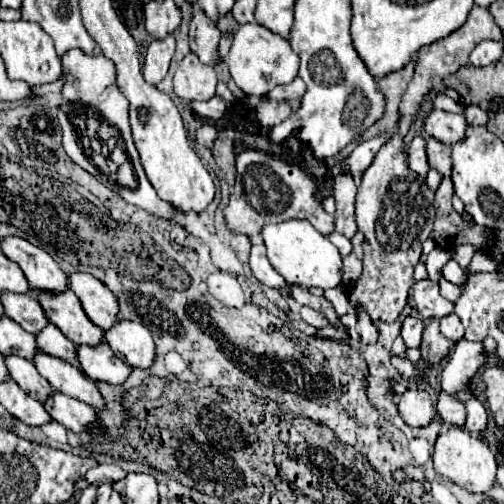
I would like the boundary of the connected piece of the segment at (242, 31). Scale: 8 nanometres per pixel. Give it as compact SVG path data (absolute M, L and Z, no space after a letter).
M256 23L242 25L236 31L226 63L230 67L230 75L234 83L246 95L256 95L256 97L266 97L276 85L290 83L298 75L298 67L300 67L300 59L292 51L290 41Z

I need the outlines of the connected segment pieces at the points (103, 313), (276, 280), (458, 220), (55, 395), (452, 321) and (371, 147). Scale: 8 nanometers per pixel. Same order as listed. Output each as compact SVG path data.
M70 273L68 287L76 293L84 313L96 327L108 331L118 321L118 301L102 281L90 273Z
M252 245L252 253L250 253L250 269L254 273L254 277L264 283L266 287L274 287L274 289L282 289L284 287L284 277L280 273L276 273L266 257L266 247L260 245Z
M444 177L434 199L436 207L436 221L432 239L438 247L452 251L458 245L472 243L476 249L486 249L492 243L492 233L488 229L478 227L476 223L470 223L462 217L462 213L456 213L452 207L452 181L450 177Z
M52 391L52 395L44 401L44 409L48 411L48 415L62 423L66 429L74 431L74 433L80 433L82 429L98 429L98 423L96 423L96 411L78 401L78 399L72 399L60 391Z
M454 313L440 319L440 331L442 331L442 335L446 335L452 341L460 341L464 335L464 327Z
M378 133L376 137L368 139L368 141L362 141L352 153L350 157L346 159L346 169L354 175L354 177L360 177L368 165L372 163L372 159L376 157L378 149L388 141L388 135L386 133Z

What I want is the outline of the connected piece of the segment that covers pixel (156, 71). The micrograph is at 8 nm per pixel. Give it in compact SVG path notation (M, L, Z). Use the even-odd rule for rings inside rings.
M168 35L166 39L154 39L148 49L146 49L146 57L144 57L144 79L148 83L160 83L164 79L164 75L168 73L172 55L174 55L174 45L176 45L176 35Z

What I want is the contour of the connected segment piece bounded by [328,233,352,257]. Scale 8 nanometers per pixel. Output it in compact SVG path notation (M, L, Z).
M332 233L332 235L328 235L328 239L338 247L338 251L340 251L340 255L342 255L342 257L346 257L346 255L352 251L350 241L348 241L346 237L342 237L340 233Z

